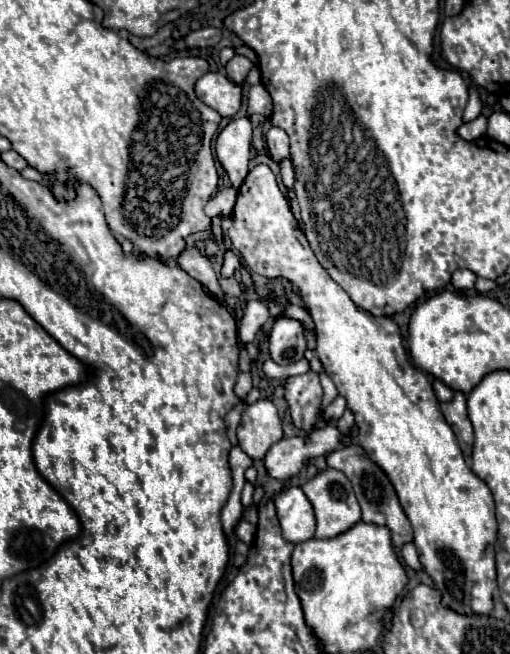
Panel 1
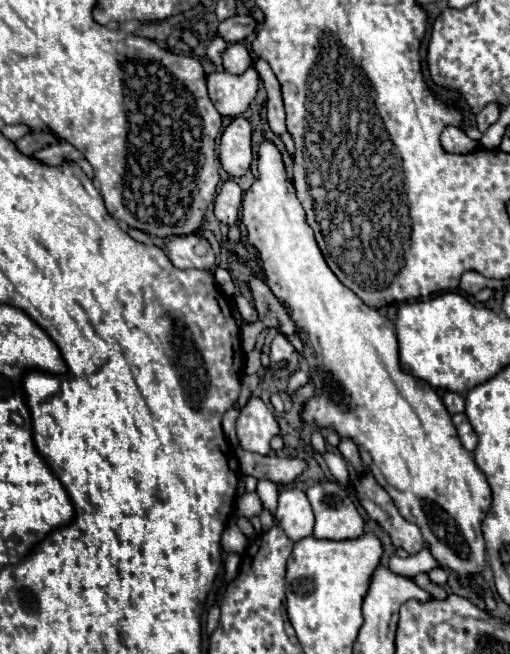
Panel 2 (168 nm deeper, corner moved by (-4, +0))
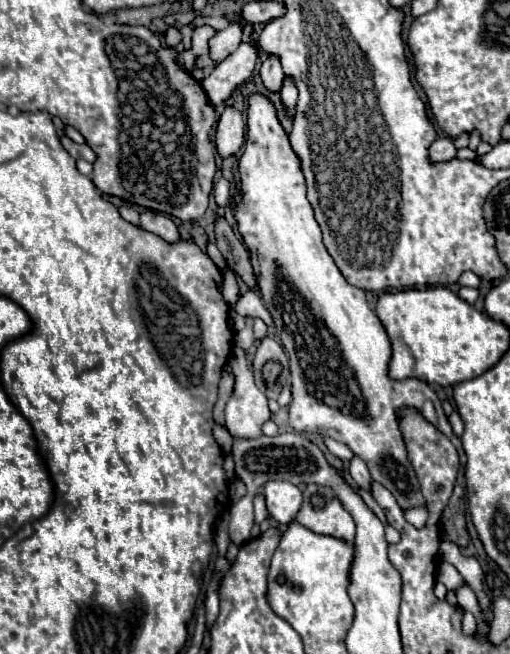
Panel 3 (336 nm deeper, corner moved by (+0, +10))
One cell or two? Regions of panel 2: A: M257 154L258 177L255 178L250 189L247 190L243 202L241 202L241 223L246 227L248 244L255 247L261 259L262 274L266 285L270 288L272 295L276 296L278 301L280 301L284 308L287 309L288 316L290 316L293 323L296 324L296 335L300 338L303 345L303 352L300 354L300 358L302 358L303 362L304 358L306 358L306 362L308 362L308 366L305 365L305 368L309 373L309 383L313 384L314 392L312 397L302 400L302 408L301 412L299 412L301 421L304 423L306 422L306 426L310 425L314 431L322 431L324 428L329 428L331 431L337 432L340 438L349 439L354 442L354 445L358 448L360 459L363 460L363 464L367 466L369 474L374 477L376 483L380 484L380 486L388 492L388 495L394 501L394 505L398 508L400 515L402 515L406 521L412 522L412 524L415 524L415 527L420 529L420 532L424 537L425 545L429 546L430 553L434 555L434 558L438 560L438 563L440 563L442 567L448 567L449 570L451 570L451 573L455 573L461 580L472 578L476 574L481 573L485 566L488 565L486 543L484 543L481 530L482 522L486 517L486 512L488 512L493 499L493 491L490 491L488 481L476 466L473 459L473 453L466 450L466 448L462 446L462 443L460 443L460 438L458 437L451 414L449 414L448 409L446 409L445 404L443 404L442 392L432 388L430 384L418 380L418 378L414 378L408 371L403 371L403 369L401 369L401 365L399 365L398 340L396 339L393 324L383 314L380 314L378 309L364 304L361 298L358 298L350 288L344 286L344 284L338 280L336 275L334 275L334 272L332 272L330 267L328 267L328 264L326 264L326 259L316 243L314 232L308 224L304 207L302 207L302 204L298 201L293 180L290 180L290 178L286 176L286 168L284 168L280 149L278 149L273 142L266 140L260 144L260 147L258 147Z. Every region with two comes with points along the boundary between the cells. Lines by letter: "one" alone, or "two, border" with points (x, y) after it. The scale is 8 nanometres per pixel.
A: one

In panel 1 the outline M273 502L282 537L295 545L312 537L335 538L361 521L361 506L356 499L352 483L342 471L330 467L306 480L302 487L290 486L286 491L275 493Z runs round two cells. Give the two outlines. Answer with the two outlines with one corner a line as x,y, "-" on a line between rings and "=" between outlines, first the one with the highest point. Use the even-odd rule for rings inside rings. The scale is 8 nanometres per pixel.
328,467
318,472
314,478
306,480
306,483
301,488
308,500
310,500
312,507
314,507
316,538
335,538
341,532
345,532
345,530
361,521
360,503
356,499
352,483
342,471
=
290,486
273,496
282,537
295,545
315,537
314,507
299,486

